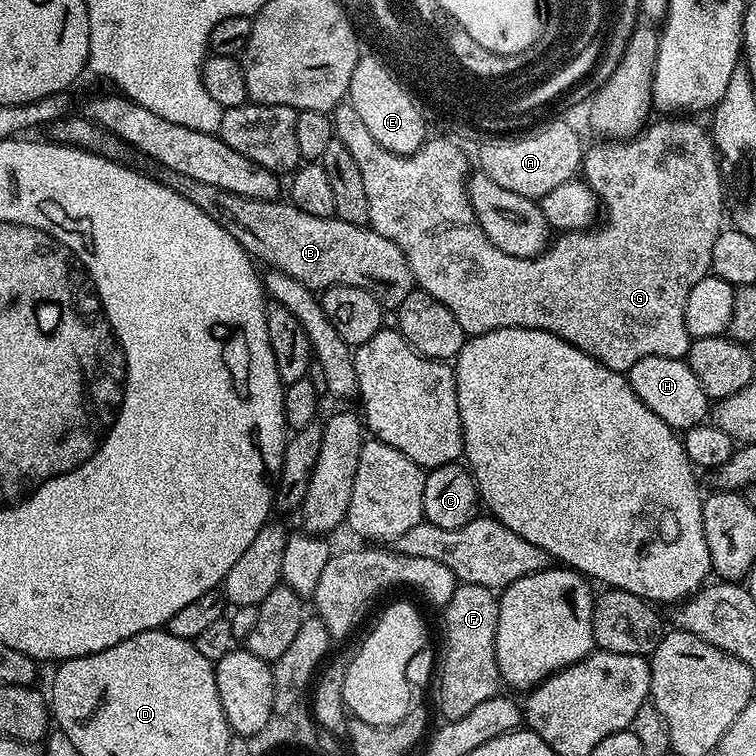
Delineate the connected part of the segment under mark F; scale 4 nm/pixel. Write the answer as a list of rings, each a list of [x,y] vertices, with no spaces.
[[[457,583],[448,604],[443,605],[444,645],[440,648],[440,665],[436,668],[436,696],[445,721],[457,720],[486,698],[501,691],[502,681],[494,640],[498,634],[497,593],[491,588]]]

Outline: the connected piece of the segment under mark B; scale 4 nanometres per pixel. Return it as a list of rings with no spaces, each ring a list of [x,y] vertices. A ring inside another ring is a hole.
[[[165,172],[160,180],[167,188],[182,194],[182,198],[194,202],[202,214],[210,214],[214,222],[221,224],[247,250],[253,261],[262,260],[271,269],[298,278],[308,288],[323,290],[341,284],[374,290],[377,300],[388,310],[402,306],[402,298],[414,290],[412,271],[402,250],[370,226],[342,222],[336,215],[314,218],[314,214],[298,210],[294,203],[283,204],[283,199],[251,200],[177,172]]]

